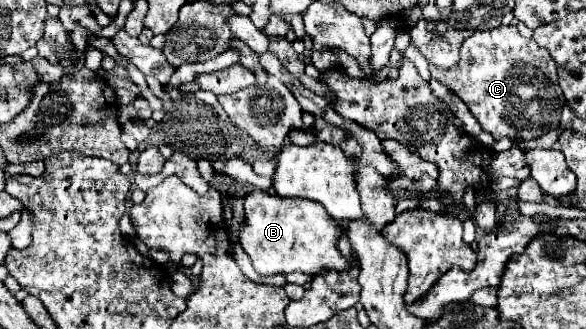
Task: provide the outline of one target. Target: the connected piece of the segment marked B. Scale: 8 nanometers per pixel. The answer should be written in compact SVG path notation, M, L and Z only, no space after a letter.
M251 190L245 194L243 208L245 226L239 230L239 242L255 262L255 270L259 274L303 272L313 276L321 268L343 270L349 266L337 248L341 228L325 208L321 208L321 204L305 198L281 198L277 194Z

